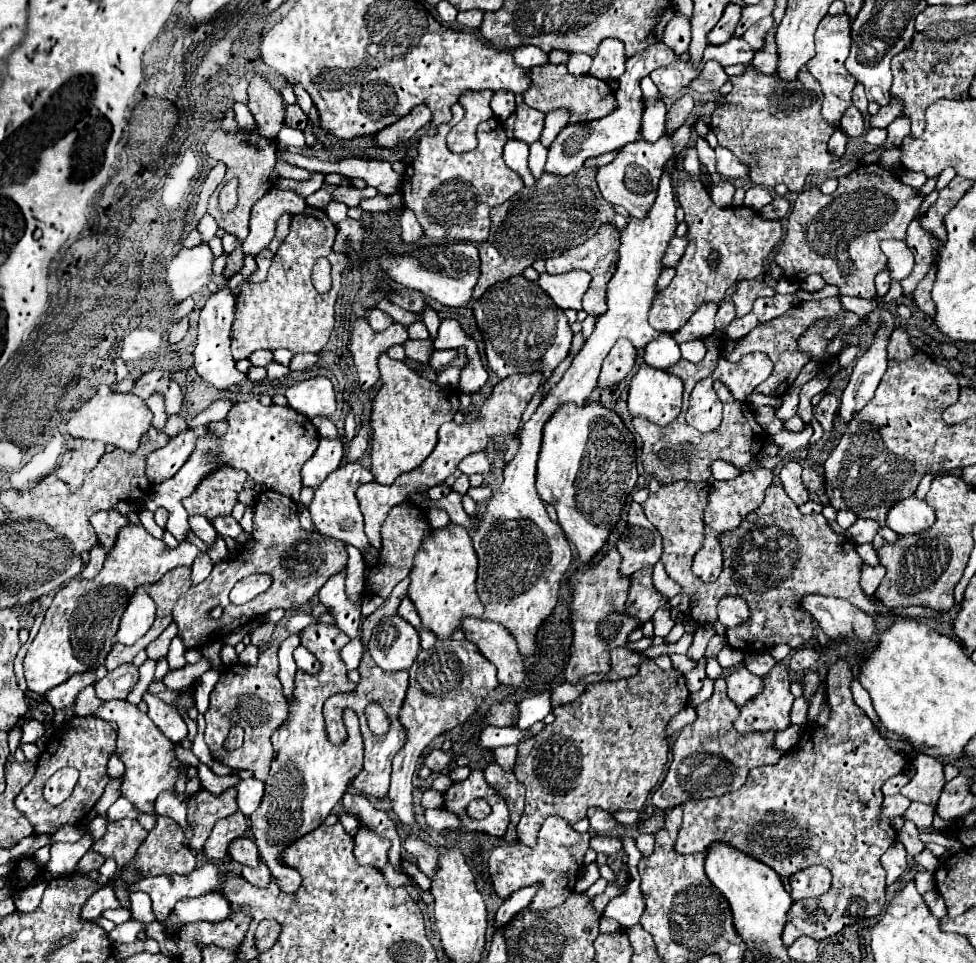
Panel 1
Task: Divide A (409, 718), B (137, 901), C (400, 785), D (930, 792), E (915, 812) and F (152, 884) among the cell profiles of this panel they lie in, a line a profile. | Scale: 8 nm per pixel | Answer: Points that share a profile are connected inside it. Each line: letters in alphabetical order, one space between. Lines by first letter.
A C
B
D
E
F

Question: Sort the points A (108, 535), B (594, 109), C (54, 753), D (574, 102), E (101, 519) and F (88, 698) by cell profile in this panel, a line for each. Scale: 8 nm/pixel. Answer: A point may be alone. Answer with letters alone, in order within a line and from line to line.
A E
B D
C
F

